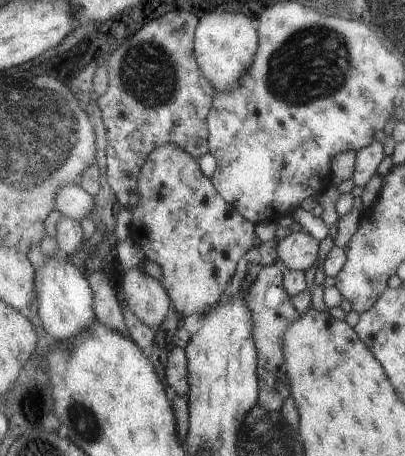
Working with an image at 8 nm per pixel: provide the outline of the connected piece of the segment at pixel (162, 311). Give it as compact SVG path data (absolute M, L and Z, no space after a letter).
M144 268L125 270L123 291L126 293L126 303L146 325L155 330L166 319L173 301L162 285L144 272Z

